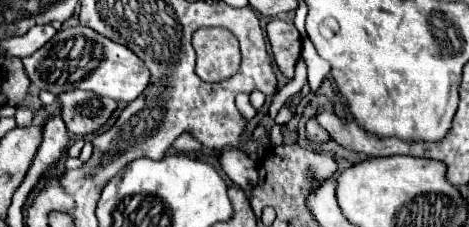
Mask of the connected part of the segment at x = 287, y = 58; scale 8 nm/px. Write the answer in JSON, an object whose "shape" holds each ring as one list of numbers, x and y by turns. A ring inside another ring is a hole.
{"shape":[[270,21,266,27,274,61,286,79,294,77,294,65,302,51,302,39,298,29,286,21]]}

